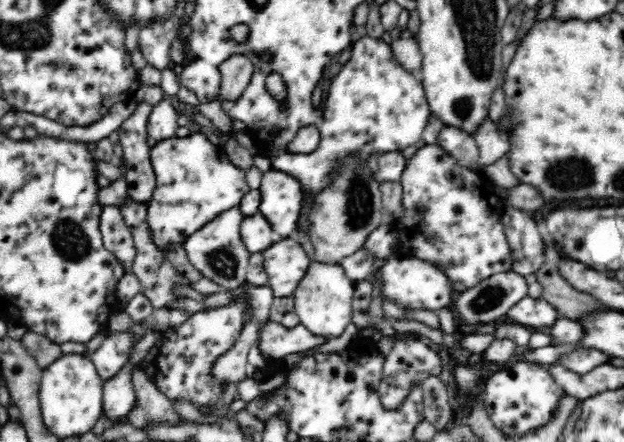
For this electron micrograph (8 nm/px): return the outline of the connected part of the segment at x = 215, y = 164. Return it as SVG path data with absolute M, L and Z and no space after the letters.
M207 131L156 141L156 144L149 148L149 160L155 173L156 188L153 198L147 203L147 222L152 232L153 242L161 249L171 244L183 245L186 238L203 228L205 224L226 210L237 207L250 190L245 181L246 172L231 163L225 148Z

